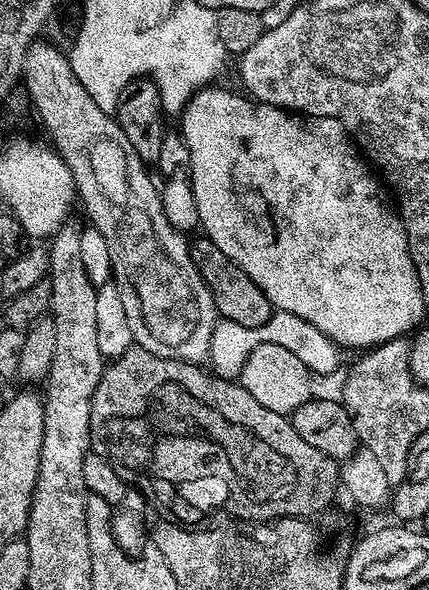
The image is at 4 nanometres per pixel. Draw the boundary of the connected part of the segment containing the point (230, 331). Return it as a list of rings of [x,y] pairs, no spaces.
[[[275,310],[271,318],[263,326],[257,328],[245,327],[237,322],[231,322],[230,319],[218,319],[216,328],[212,332],[212,346],[209,355],[210,369],[221,380],[234,381],[240,377],[242,368],[252,350],[257,349],[260,344],[285,346],[287,350],[291,351],[291,354],[299,358],[315,374],[330,373],[331,370],[340,367],[342,363],[338,345],[334,340],[327,338],[318,327],[311,325],[311,322],[307,322],[297,314]]]

